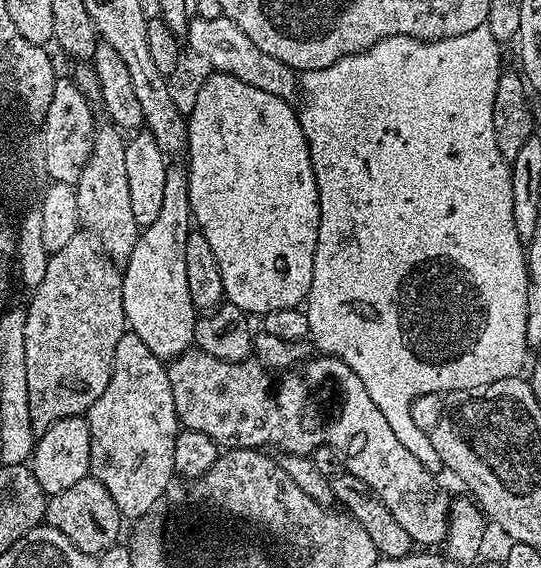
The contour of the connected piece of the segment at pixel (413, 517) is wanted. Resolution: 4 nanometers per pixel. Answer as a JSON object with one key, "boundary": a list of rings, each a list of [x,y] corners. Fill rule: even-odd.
{"boundary":[[[188,350],[167,364],[169,390],[173,392],[173,406],[179,415],[179,423],[189,430],[201,430],[201,434],[209,434],[224,449],[257,448],[272,450],[280,448],[280,453],[289,456],[310,456],[319,448],[332,448],[339,455],[342,467],[352,472],[381,502],[385,502],[385,510],[397,518],[397,523],[407,531],[409,538],[416,545],[442,545],[447,539],[447,515],[451,513],[449,496],[439,489],[436,477],[401,442],[397,442],[397,434],[385,422],[385,414],[373,406],[373,398],[369,398],[369,390],[365,384],[345,362],[336,356],[316,355],[308,359],[305,366],[284,371],[276,380],[271,380],[272,373],[264,368],[258,360],[248,358],[237,362],[221,362],[221,358],[213,358],[213,354],[205,354],[198,350]]]}

